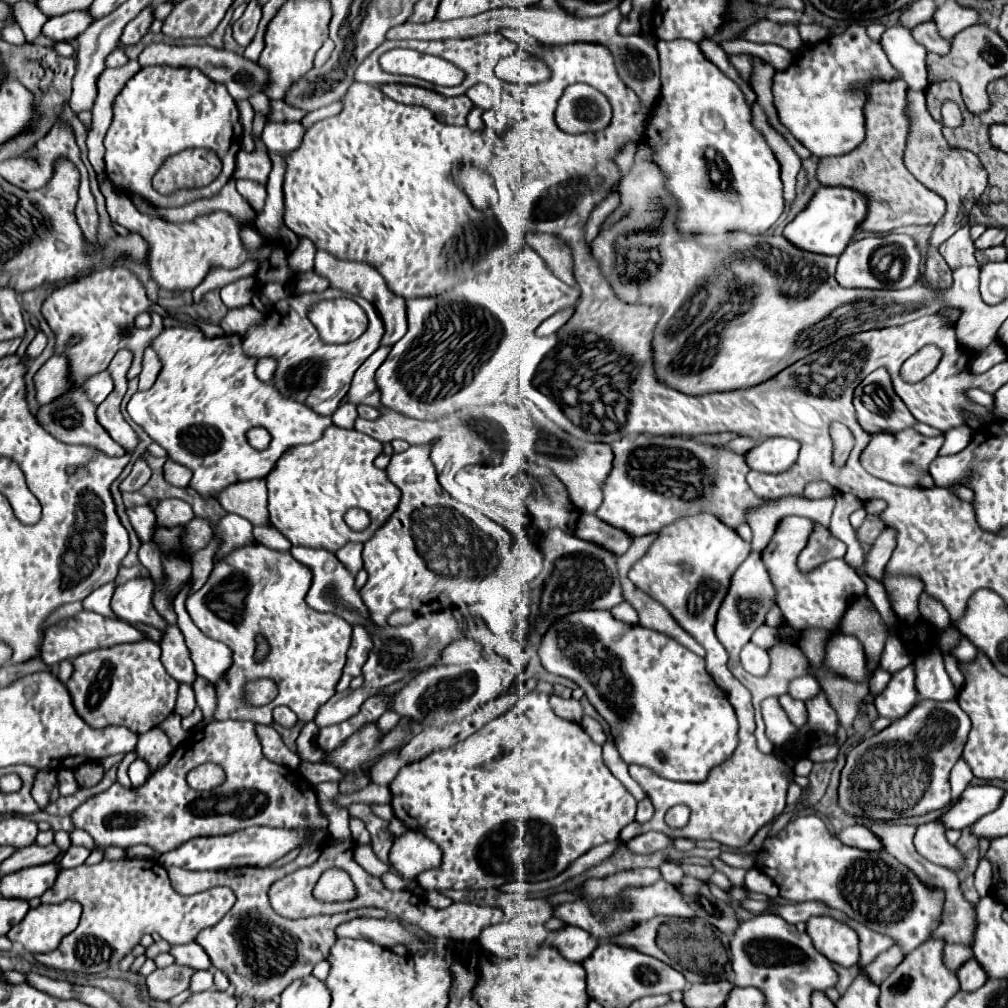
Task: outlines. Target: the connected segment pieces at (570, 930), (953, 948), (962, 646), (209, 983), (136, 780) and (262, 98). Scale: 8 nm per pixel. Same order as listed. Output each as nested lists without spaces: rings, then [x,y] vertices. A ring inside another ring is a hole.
[[[565,926],[555,932],[545,932],[545,942],[559,948],[559,952],[575,962],[583,962],[599,946],[599,942],[585,930],[577,926]]]
[[[947,944],[945,946],[945,964],[951,970],[957,970],[971,956],[973,956],[973,950],[971,950],[969,944]]]
[[[961,638],[955,646],[955,652],[959,652],[959,660],[961,662],[967,662],[967,660],[973,660],[975,654],[977,654],[977,648],[967,640],[967,638]]]
[[[207,970],[196,971],[196,979],[191,979],[190,990],[193,993],[208,990],[214,985],[213,974]]]
[[[137,758],[137,760],[129,766],[127,774],[129,774],[131,784],[133,784],[133,786],[139,786],[143,780],[147,780],[147,776],[151,774],[151,768],[149,768],[149,764],[145,764],[145,760],[139,760],[139,758]]]
[[[255,94],[255,96],[251,98],[251,106],[253,106],[255,114],[263,114],[265,118],[267,118],[267,116],[269,116],[269,112],[271,112],[269,98],[267,98],[265,94]]]

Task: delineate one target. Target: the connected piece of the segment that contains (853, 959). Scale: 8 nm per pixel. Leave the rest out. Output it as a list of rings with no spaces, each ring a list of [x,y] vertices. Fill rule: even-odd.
[[[813,916],[807,922],[807,934],[815,948],[827,956],[833,964],[853,966],[859,962],[859,938],[857,932],[831,916]]]

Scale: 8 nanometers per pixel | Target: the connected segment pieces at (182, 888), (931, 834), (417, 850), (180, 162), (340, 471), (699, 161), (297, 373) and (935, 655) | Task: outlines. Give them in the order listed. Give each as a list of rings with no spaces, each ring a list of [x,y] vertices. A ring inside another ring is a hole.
[[[305,846],[292,862],[281,868],[227,868],[211,872],[189,872],[177,866],[169,866],[171,884],[179,894],[199,894],[213,886],[229,886],[237,902],[227,912],[219,924],[199,932],[197,944],[209,954],[213,966],[223,970],[231,984],[235,984],[235,996],[253,998],[253,1000],[273,1000],[279,996],[293,980],[309,976],[313,966],[327,958],[331,944],[337,940],[335,928],[347,920],[329,920],[323,922],[281,922],[279,914],[269,906],[269,888],[279,878],[287,876],[299,868],[312,865],[319,858],[315,846]]]
[[[927,822],[917,826],[913,844],[915,844],[915,850],[923,858],[931,860],[933,864],[945,866],[949,870],[955,870],[963,864],[961,852],[947,842],[945,828],[939,822]]]
[[[411,830],[403,836],[403,840],[395,840],[389,862],[405,882],[415,882],[421,872],[437,868],[441,864],[441,856],[443,852],[433,840],[427,840],[421,832]]]
[[[198,148],[167,158],[153,177],[157,192],[171,194],[179,188],[201,188],[221,172],[221,160],[213,150]]]
[[[329,426],[323,436],[315,444],[307,446],[295,446],[289,448],[283,454],[283,460],[275,464],[275,468],[269,472],[267,490],[269,490],[269,520],[279,532],[293,544],[293,546],[313,546],[313,548],[325,548],[329,552],[337,552],[347,542],[367,542],[379,526],[383,526],[389,516],[397,510],[397,504],[401,500],[401,492],[395,484],[389,482],[385,470],[379,470],[373,462],[383,452],[383,444],[367,434],[361,434],[357,430],[343,430],[337,426]],[[349,508],[363,508],[371,516],[371,524],[361,530],[353,532],[343,516]]]
[[[689,40],[657,42],[661,58],[661,96],[653,108],[643,142],[655,148],[655,160],[663,168],[667,190],[679,200],[681,232],[743,230],[763,234],[783,214],[781,166],[763,134],[753,126],[751,106],[741,88],[711,64],[697,44]]]
[[[327,288],[323,292],[305,292],[299,296],[283,298],[273,306],[273,310],[261,324],[251,326],[243,336],[243,352],[247,356],[253,358],[271,356],[279,362],[279,368],[275,370],[275,388],[283,396],[291,396],[293,400],[307,404],[313,412],[319,412],[321,416],[331,416],[337,410],[341,398],[349,392],[349,382],[355,370],[381,346],[381,338],[385,334],[377,310],[365,298],[357,298],[355,302],[365,310],[369,318],[369,326],[363,332],[363,336],[347,344],[325,344],[323,340],[319,340],[317,328],[309,322],[307,308],[327,298],[351,298],[351,296],[343,290]]]
[[[938,648],[929,649],[928,657],[922,657],[922,661],[913,661],[917,670],[917,692],[919,698],[929,700],[953,700],[957,698],[958,691],[947,674]]]

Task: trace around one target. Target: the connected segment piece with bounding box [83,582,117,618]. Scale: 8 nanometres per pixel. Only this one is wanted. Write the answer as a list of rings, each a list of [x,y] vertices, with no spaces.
[[[111,582],[111,584],[105,584],[105,586],[97,588],[91,596],[87,596],[87,598],[83,600],[83,608],[85,608],[85,610],[91,610],[91,612],[97,612],[97,614],[101,614],[101,616],[117,618],[117,616],[113,614],[111,606],[109,606],[111,596],[113,596],[113,592],[115,592],[115,588],[117,588],[117,586],[115,586],[115,582]]]

